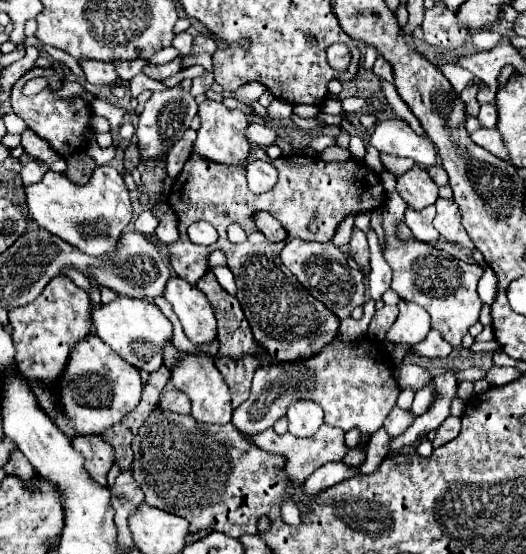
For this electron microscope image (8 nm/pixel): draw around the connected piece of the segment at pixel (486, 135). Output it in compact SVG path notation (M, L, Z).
M480 128L476 130L472 136L470 136L478 146L486 148L488 152L492 152L494 156L502 158L502 160L508 160L508 150L504 148L504 142L502 142L502 136L496 128Z

